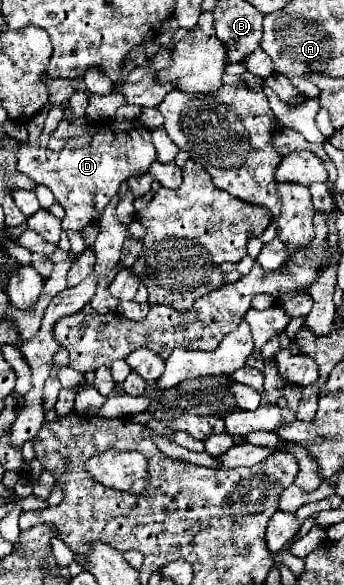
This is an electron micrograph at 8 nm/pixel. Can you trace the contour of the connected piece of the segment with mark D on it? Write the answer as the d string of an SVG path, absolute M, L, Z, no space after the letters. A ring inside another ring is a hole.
M108 120L108 122L96 122L90 124L86 134L74 140L66 142L66 148L60 152L54 150L42 150L40 146L28 146L22 144L18 146L18 170L26 176L30 176L36 184L44 184L52 190L56 202L62 204L62 208L66 210L66 216L62 220L62 228L64 230L82 230L88 224L94 224L100 220L106 204L110 202L110 198L118 192L120 184L124 180L128 180L132 174L138 172L146 172L150 168L150 164L156 160L156 150L150 144L150 130L146 128L136 128L134 120Z

